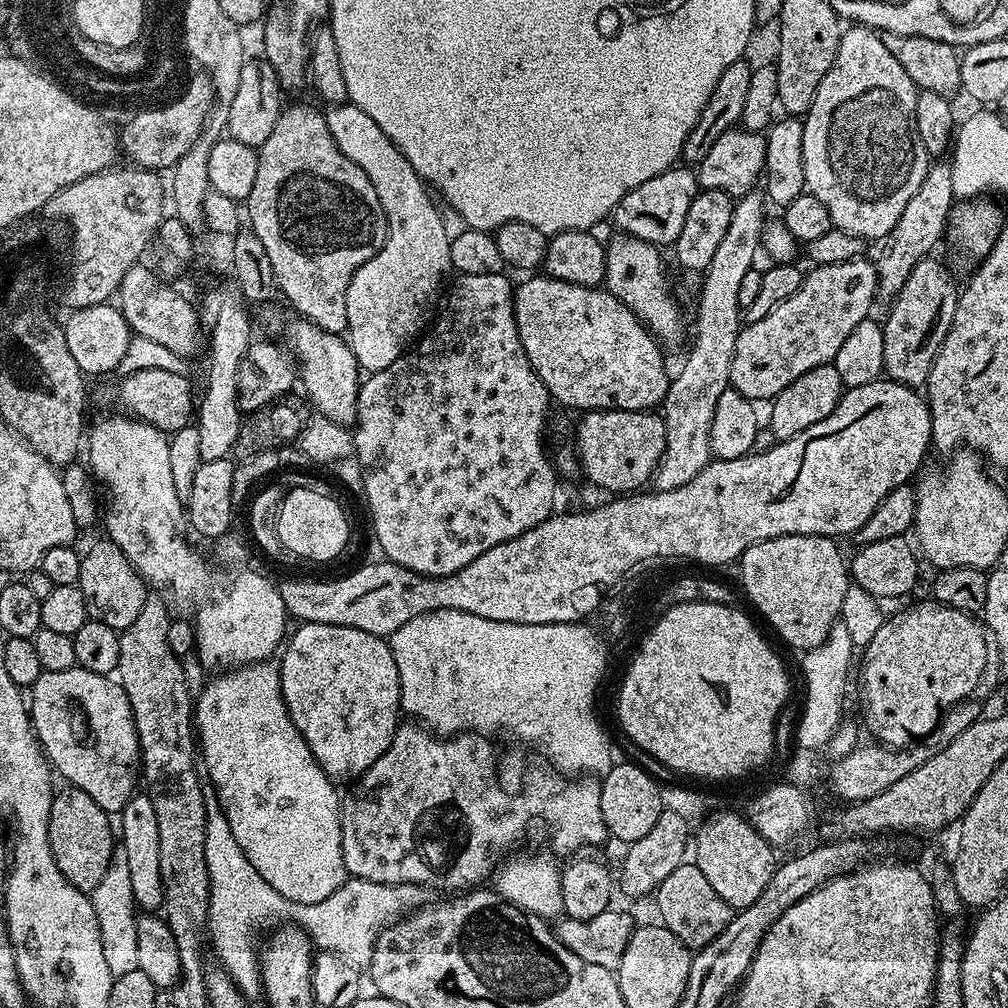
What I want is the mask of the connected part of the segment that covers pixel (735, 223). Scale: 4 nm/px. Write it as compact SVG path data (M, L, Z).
M753 190L739 197L733 203L730 227L718 245L714 254L714 262L702 273L704 285L700 288L700 301L696 304L696 337L692 340L692 349L680 368L680 373L671 377L668 393L664 396L662 415L666 426L666 450L662 454L660 464L654 473L655 491L665 492L678 486L686 486L690 478L694 478L713 459L710 446L710 421L714 418L714 406L718 406L718 397L722 390L730 387L730 366L734 362L734 346L738 342L738 334L742 327L742 309L738 302L738 290L741 289L742 278L757 263L756 251L762 248L762 237L766 227L764 220L764 204L766 196L763 191Z

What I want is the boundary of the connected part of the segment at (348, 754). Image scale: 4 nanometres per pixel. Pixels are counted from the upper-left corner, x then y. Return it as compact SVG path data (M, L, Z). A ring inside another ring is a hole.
M301 623L299 627L293 636L291 633L287 637L282 648L284 657L278 660L282 698L320 769L333 782L355 782L382 758L394 738L399 716L402 716L400 679L398 666L394 666L392 645L383 636L366 634L366 630L354 630L350 626Z

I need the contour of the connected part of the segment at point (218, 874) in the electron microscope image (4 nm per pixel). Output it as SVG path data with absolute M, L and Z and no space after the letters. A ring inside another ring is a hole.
M204 778L200 785L206 806L205 854L210 878L206 932L212 935L212 944L220 959L217 960L219 967L228 973L245 996L255 997L255 992L257 995L262 988L256 944L259 928L271 929L291 922L295 927L303 928L317 949L344 956L346 962L364 970L371 965L372 950L380 933L425 903L425 893L415 884L379 884L355 878L345 879L344 885L322 902L299 904L282 898L282 894L278 894L278 890L274 890L270 882L266 882L266 878L262 878L262 874L250 866L246 854L242 854L242 846L238 846L238 838L234 838L230 822L226 822L226 814L212 783Z

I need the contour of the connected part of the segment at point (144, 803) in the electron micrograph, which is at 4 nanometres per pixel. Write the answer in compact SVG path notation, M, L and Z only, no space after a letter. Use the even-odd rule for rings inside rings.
M137 791L118 813L118 844L126 858L133 905L144 914L159 913L164 907L162 853L158 842L158 814L147 791Z

